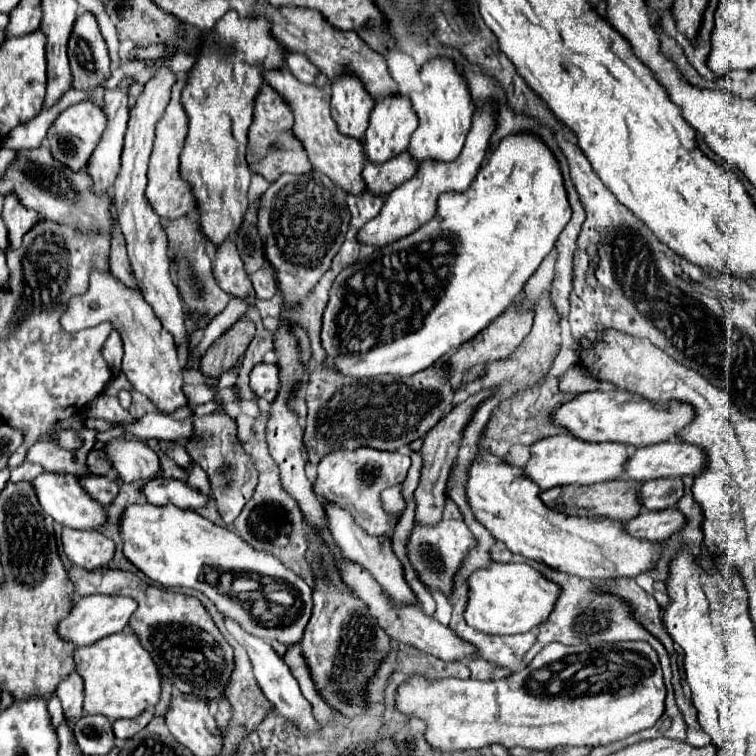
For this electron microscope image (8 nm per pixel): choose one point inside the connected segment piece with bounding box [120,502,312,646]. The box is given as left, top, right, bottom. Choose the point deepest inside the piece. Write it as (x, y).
(175, 547)

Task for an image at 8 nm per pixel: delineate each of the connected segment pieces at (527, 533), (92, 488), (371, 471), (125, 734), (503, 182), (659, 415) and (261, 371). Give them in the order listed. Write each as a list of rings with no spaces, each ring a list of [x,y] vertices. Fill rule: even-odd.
[[[480,450],[480,456],[474,460],[466,492],[478,522],[482,522],[494,538],[504,542],[514,554],[544,562],[554,570],[586,580],[610,582],[614,578],[636,578],[638,574],[652,570],[658,564],[658,558],[662,558],[660,542],[686,526],[686,516],[678,508],[660,512],[642,510],[630,522],[614,522],[610,518],[574,518],[550,510],[540,500],[538,486],[534,486],[530,478],[522,478],[522,468],[496,458],[488,450]],[[626,528],[638,538],[630,538]]]
[[[84,476],[84,478],[78,478],[80,486],[94,498],[98,500],[100,504],[108,506],[116,494],[118,494],[118,484],[114,478],[106,478],[106,476]]]
[[[362,446],[358,450],[334,450],[322,458],[318,464],[318,478],[314,492],[328,500],[336,502],[342,508],[350,510],[356,518],[356,522],[368,532],[368,534],[386,534],[386,530],[394,530],[400,518],[390,518],[386,510],[382,510],[380,494],[382,490],[402,484],[410,468],[410,456],[404,452],[386,452],[386,450],[374,450],[368,446]]]
[[[146,710],[144,714],[140,714],[138,718],[134,718],[134,720],[116,720],[114,722],[114,734],[116,734],[116,738],[118,740],[128,740],[128,738],[132,738],[136,732],[140,732],[142,728],[146,728],[148,722],[152,720],[152,712],[150,710]]]
[[[518,132],[502,138],[498,146],[492,150],[490,158],[486,158],[486,164],[478,170],[476,180],[468,186],[464,192],[446,192],[438,198],[438,212],[436,216],[420,226],[416,232],[410,236],[404,236],[392,244],[386,244],[382,248],[376,248],[374,254],[366,260],[358,260],[352,266],[348,266],[332,284],[330,292],[330,302],[324,312],[324,326],[322,326],[322,346],[326,350],[326,360],[336,366],[342,374],[348,376],[378,376],[378,374],[394,374],[394,376],[412,376],[428,366],[432,366],[440,356],[450,354],[454,348],[458,348],[462,342],[474,338],[482,328],[486,328],[496,316],[500,316],[512,302],[518,298],[524,282],[538,270],[540,262],[544,256],[554,248],[558,234],[570,220],[570,204],[566,198],[566,188],[564,188],[564,178],[560,172],[560,164],[554,156],[554,152],[546,146],[546,142],[532,134],[532,132]]]
[[[620,388],[580,394],[554,412],[554,424],[568,428],[582,440],[626,442],[632,446],[648,446],[674,440],[678,436],[678,430],[682,430],[682,426],[686,426],[690,418],[694,418],[694,414],[690,414],[690,406],[686,406],[686,402],[674,402],[670,410],[658,410],[656,406],[650,406],[650,402],[646,402],[640,394]]]
[[[258,364],[250,372],[250,386],[252,390],[264,398],[266,402],[274,402],[274,396],[278,396],[280,382],[278,382],[278,366],[276,364]]]

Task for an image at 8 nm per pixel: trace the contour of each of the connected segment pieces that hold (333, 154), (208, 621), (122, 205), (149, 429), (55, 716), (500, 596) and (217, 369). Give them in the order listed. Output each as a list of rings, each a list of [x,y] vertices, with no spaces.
[[[268,70],[264,72],[264,78],[290,104],[294,112],[294,134],[304,144],[314,170],[326,174],[340,190],[354,196],[362,196],[366,192],[366,184],[362,178],[362,166],[366,164],[364,144],[356,138],[344,138],[342,132],[336,130],[334,118],[330,116],[330,92],[326,88],[302,84],[290,72],[284,70]]]
[[[74,566],[70,572],[70,580],[76,588],[76,594],[116,594],[130,596],[138,602],[138,610],[130,618],[130,626],[138,634],[142,646],[154,656],[160,672],[172,680],[172,684],[184,694],[196,694],[206,698],[208,702],[220,702],[224,698],[222,690],[226,690],[226,682],[230,682],[230,674],[234,672],[234,650],[226,642],[226,638],[216,628],[208,610],[198,602],[198,598],[186,594],[174,594],[156,588],[140,580],[134,572],[114,570],[114,568],[78,568]]]
[[[162,68],[152,80],[146,82],[142,96],[138,98],[136,106],[130,110],[130,120],[128,120],[128,130],[126,130],[126,140],[124,140],[124,150],[122,150],[122,166],[118,172],[118,178],[112,186],[114,192],[114,214],[118,220],[118,226],[126,238],[128,246],[128,258],[136,276],[136,282],[142,290],[144,300],[154,308],[156,316],[162,320],[164,328],[170,330],[178,346],[186,346],[186,318],[184,318],[184,308],[178,296],[178,288],[174,286],[170,278],[170,260],[166,256],[168,248],[168,238],[164,228],[160,226],[158,214],[154,214],[154,208],[150,202],[146,202],[146,170],[148,170],[148,158],[152,152],[152,142],[154,142],[154,124],[160,120],[164,114],[164,108],[170,100],[170,88],[174,84],[176,76]]]
[[[150,412],[144,414],[140,418],[138,424],[134,426],[126,426],[126,432],[132,432],[138,440],[146,440],[146,438],[154,438],[154,440],[190,440],[190,434],[194,434],[194,426],[192,426],[192,416],[188,416],[186,420],[174,420],[172,416],[160,414],[160,412]]]
[[[54,694],[51,699],[47,703],[47,709],[50,714],[50,717],[52,718],[52,724],[54,728],[57,729],[59,724],[64,719],[63,709],[61,702],[56,694]]]
[[[492,564],[470,576],[470,596],[464,618],[468,626],[486,634],[518,634],[538,628],[554,612],[560,586],[528,564]]]
[[[238,318],[238,322],[234,322],[220,338],[216,338],[216,342],[206,350],[204,358],[202,358],[202,372],[212,376],[212,378],[220,378],[220,374],[224,370],[228,370],[230,366],[236,364],[236,360],[246,352],[248,344],[254,338],[254,322],[248,318]]]

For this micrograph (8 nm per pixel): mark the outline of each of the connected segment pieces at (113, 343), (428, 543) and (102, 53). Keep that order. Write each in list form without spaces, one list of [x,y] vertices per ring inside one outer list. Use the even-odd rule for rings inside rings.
[[[112,330],[112,334],[108,336],[108,342],[104,344],[104,360],[108,362],[108,366],[112,368],[114,374],[120,372],[120,364],[122,364],[122,338],[116,334],[116,330]]]
[[[446,494],[446,510],[442,512],[442,522],[436,522],[434,526],[418,526],[416,522],[410,538],[406,540],[406,558],[410,566],[416,570],[422,584],[440,594],[450,594],[450,582],[454,582],[454,574],[458,574],[466,554],[472,548],[474,548],[474,534],[464,524],[458,506]]]
[[[84,12],[82,16],[76,18],[76,24],[74,24],[74,30],[70,36],[70,44],[68,44],[68,60],[70,60],[70,68],[72,68],[72,76],[74,76],[72,86],[76,90],[86,92],[92,102],[102,102],[104,92],[106,92],[104,82],[110,78],[110,58],[108,58],[108,48],[100,34],[94,14]]]

